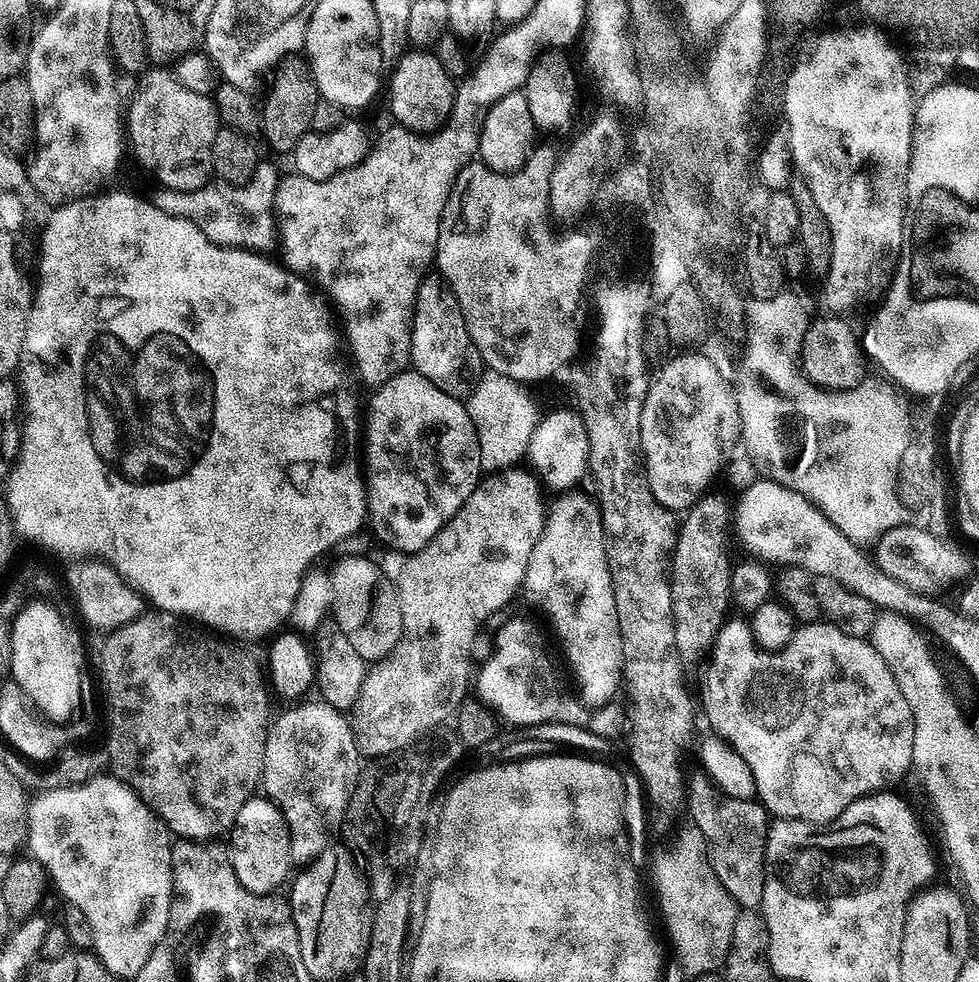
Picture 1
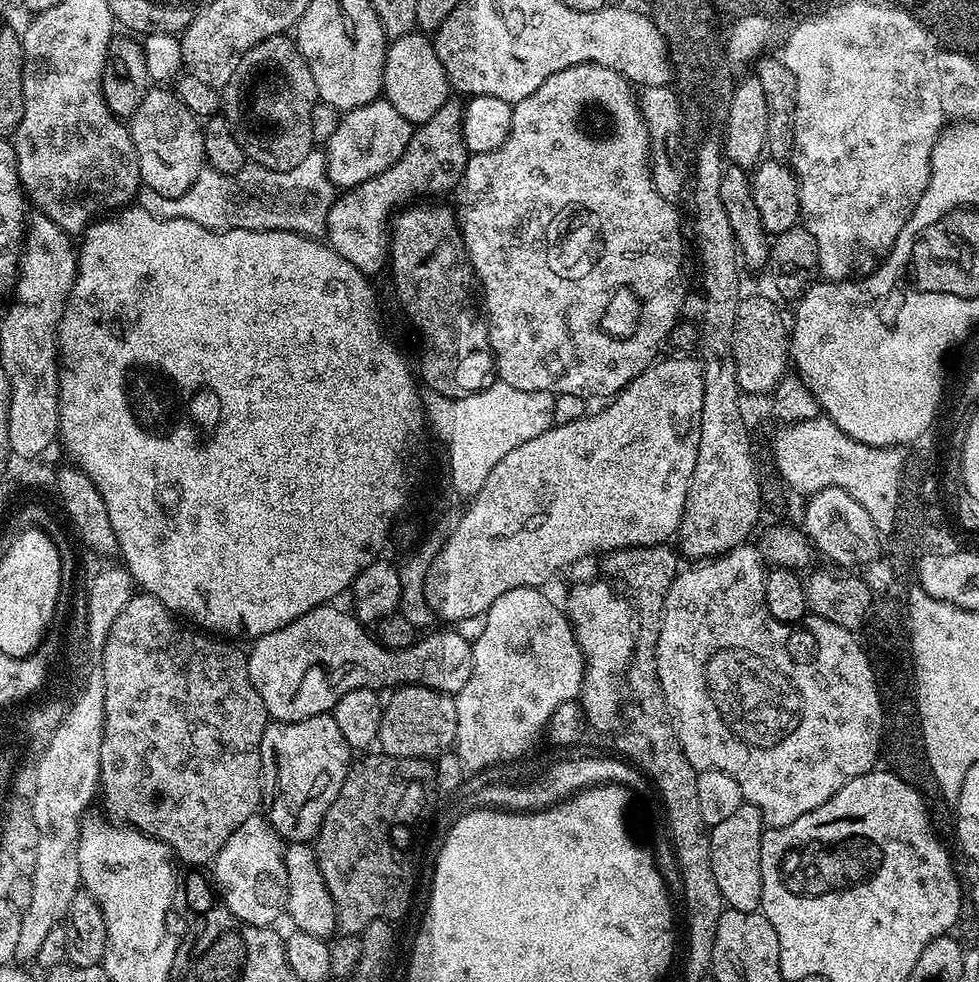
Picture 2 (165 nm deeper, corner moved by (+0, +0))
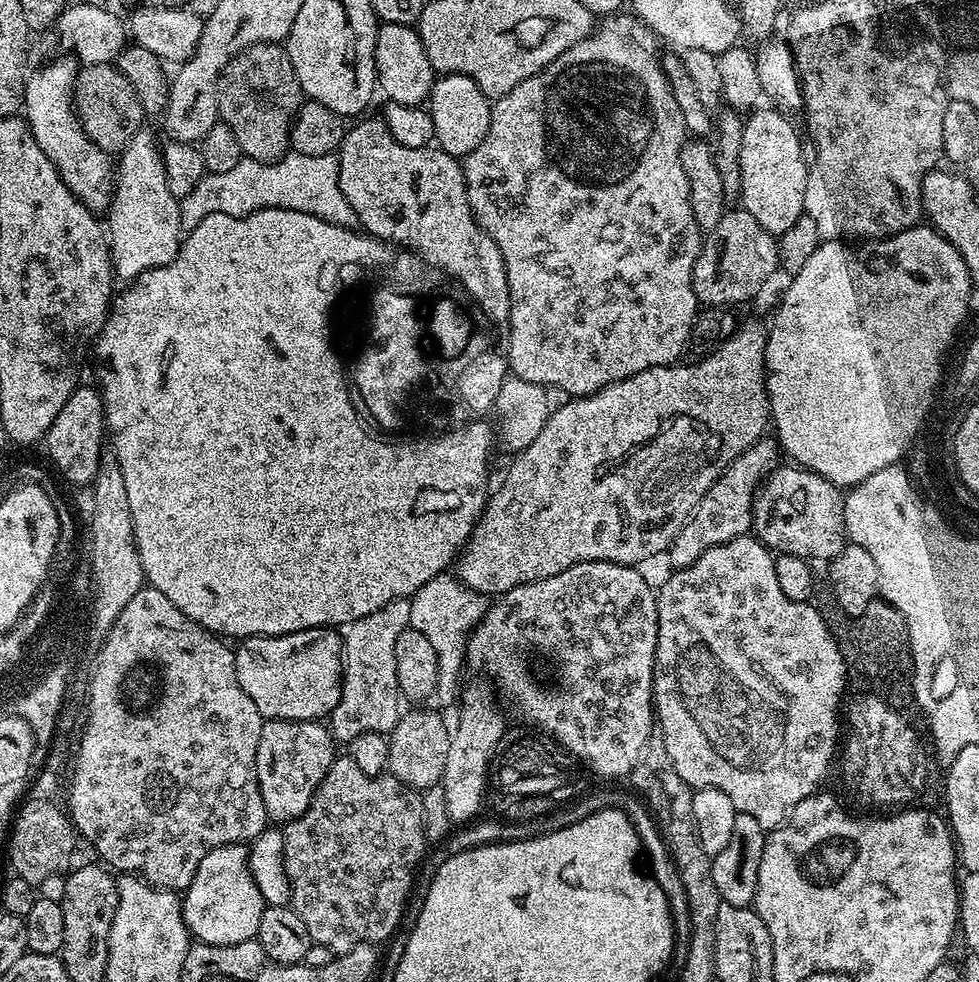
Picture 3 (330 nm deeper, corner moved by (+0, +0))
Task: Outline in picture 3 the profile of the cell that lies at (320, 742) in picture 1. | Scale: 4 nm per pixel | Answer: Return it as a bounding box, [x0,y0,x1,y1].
[256,720,334,826]

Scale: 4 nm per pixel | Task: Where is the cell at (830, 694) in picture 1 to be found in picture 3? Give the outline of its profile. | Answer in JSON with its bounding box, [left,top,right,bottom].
[652,534,841,830]

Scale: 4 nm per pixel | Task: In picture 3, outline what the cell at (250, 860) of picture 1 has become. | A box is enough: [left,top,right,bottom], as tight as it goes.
[182,844,266,946]

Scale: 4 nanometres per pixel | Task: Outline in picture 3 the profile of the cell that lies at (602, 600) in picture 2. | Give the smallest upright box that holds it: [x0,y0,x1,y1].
[467,560,658,778]

